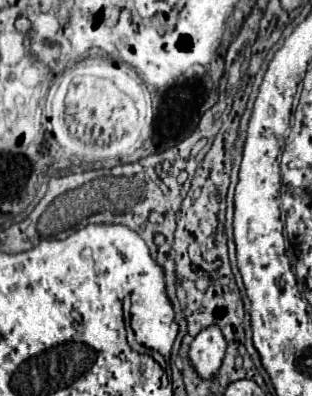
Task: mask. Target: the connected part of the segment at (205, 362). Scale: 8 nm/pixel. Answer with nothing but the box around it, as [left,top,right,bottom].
[188,325,226,379]

